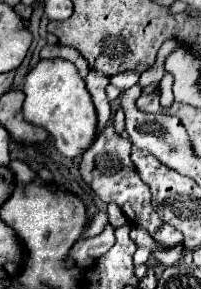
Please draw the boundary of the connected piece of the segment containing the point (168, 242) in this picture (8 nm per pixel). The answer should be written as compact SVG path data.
M112 123L106 125L104 131L94 141L94 145L82 155L82 163L80 163L82 179L94 189L94 193L102 201L106 201L106 203L116 201L120 205L120 209L124 211L130 225L140 225L140 227L148 229L148 233L152 235L152 239L158 243L160 249L172 249L176 245L182 245L184 243L182 233L176 231L172 225L164 223L156 215L156 209L152 207L152 201L150 201L150 197L152 197L150 189L140 179L140 175L138 175L138 171L130 159L130 149L132 149L132 143L128 139L122 139L120 133L114 131Z

